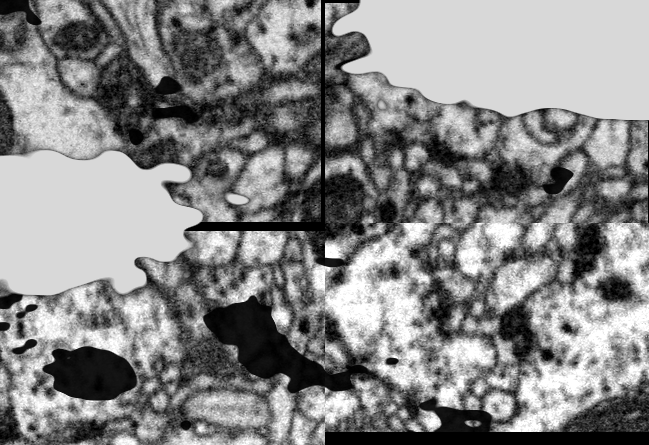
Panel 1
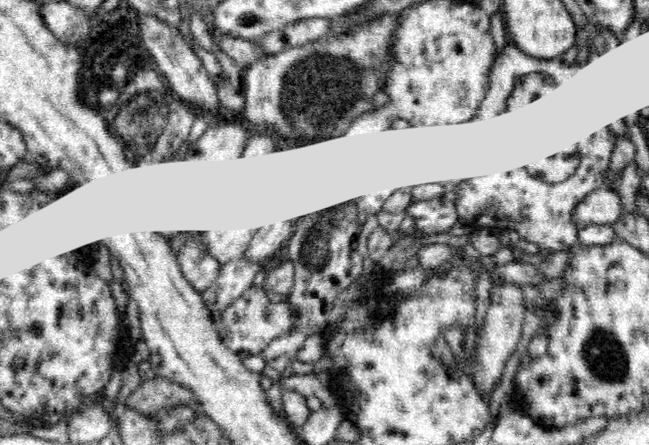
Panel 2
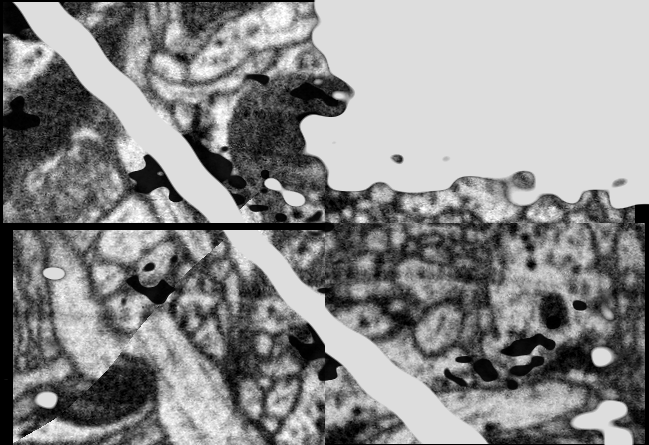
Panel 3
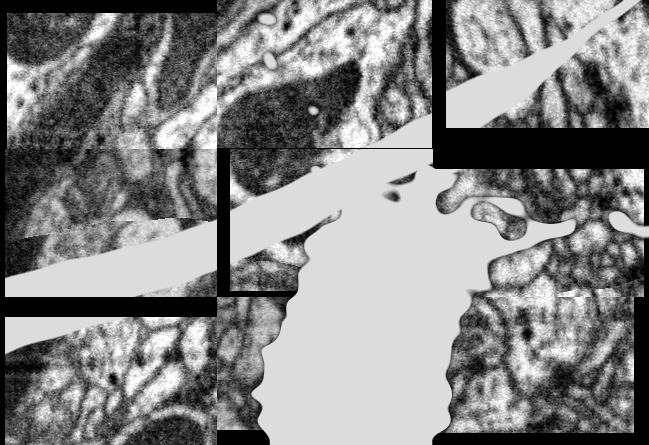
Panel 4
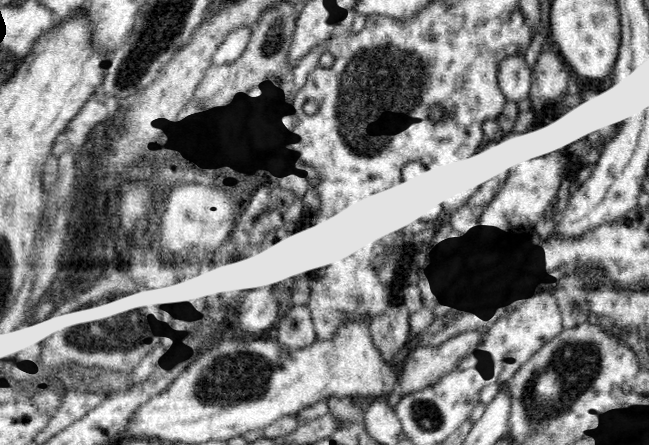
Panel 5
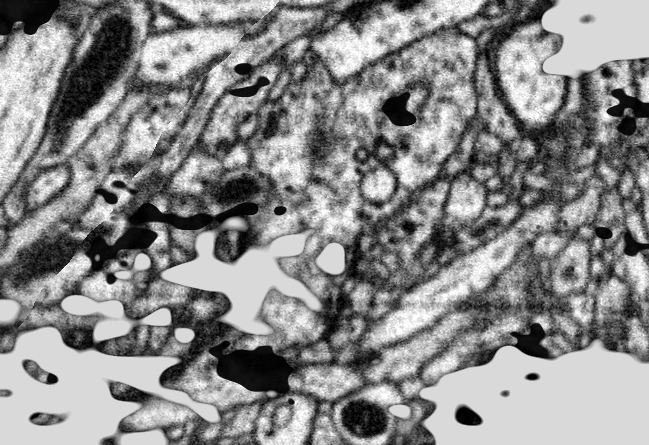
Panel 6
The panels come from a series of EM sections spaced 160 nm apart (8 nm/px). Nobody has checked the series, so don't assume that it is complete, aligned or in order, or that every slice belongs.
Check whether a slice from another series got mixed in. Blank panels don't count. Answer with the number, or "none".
none

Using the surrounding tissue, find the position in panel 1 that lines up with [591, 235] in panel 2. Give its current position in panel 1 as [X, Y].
[600, 193]

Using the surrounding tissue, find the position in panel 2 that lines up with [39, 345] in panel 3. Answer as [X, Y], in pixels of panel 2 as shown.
[129, 349]

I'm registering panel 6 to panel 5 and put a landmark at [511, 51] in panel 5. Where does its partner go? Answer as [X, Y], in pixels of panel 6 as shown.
[459, 91]

